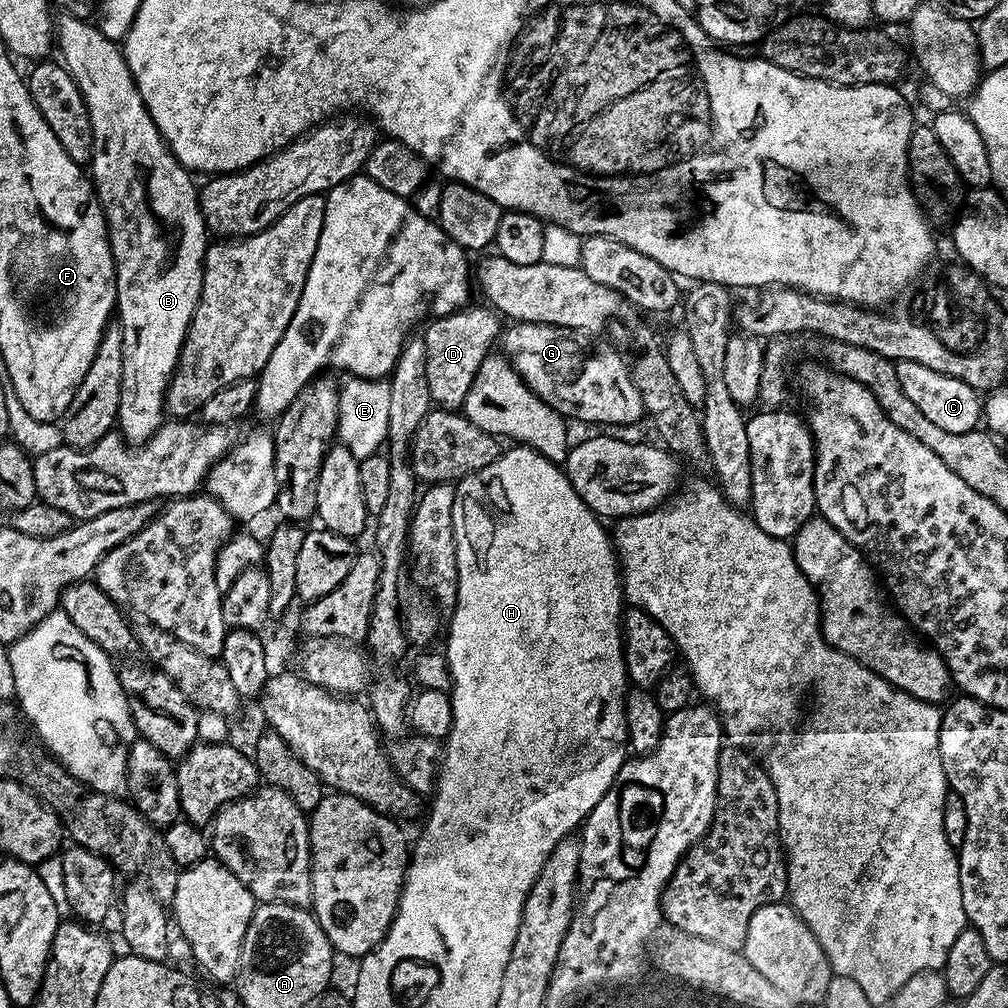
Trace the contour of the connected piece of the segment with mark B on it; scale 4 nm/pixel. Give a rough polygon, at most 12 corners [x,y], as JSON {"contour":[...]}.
{"contour":[[58,20],[116,263],[118,431],[145,444],[210,233],[121,45]]}

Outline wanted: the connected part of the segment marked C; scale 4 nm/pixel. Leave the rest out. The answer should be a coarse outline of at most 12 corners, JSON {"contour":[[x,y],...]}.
{"contour":[[920,358],[895,365],[902,394],[950,434],[977,431],[977,389]]}

